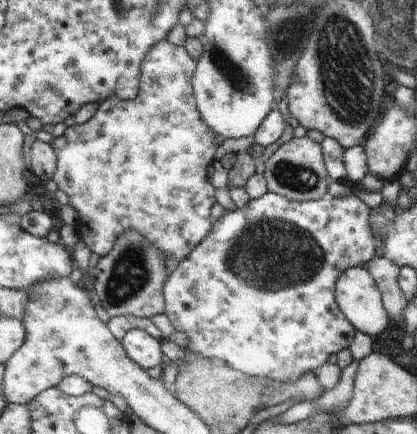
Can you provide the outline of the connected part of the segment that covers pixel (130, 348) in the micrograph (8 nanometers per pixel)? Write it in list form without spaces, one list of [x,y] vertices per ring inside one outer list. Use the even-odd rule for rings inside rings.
[[[130,330],[122,343],[129,358],[132,358],[141,368],[148,370],[166,364],[166,357],[161,350],[161,339],[153,338],[146,330]]]

